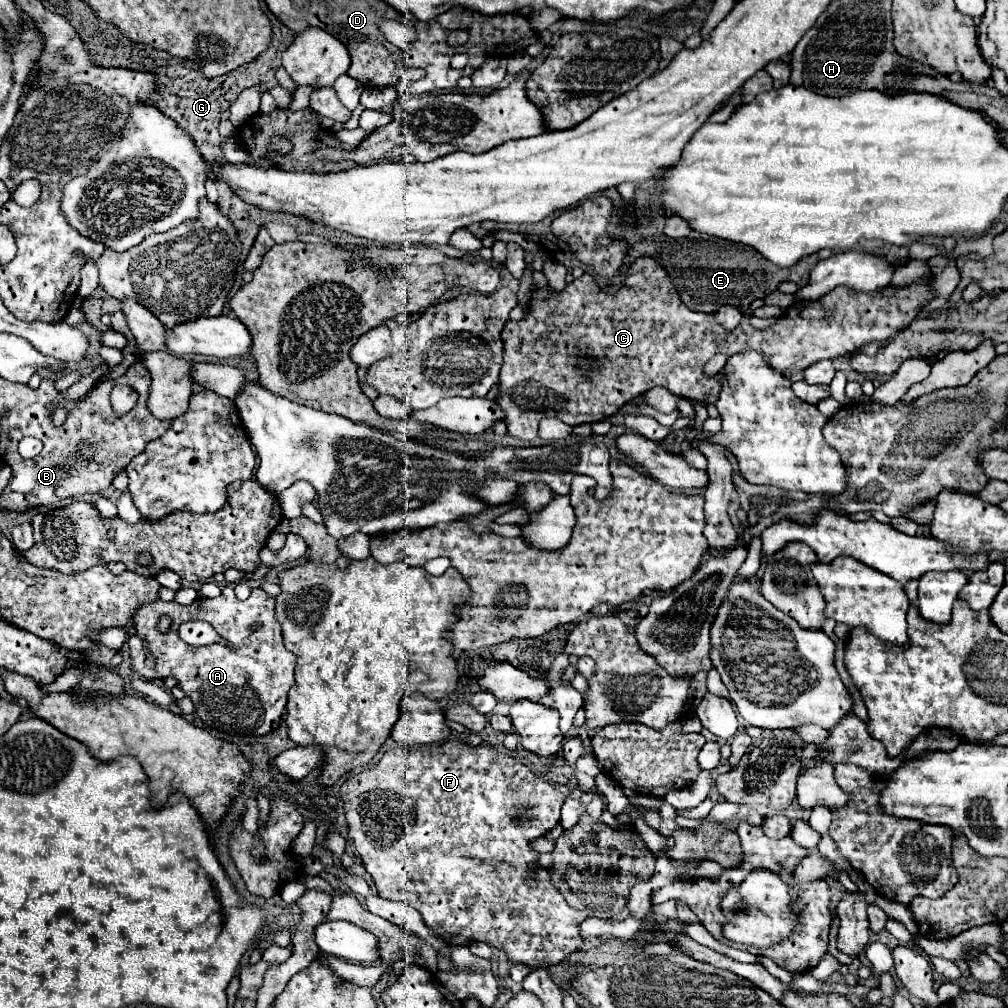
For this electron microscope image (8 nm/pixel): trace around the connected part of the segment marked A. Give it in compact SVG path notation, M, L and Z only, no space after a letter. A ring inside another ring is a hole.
M227 584L221 594L217 598L197 598L193 604L189 606L181 606L177 602L163 602L157 600L155 604L143 604L143 608L139 608L139 612L133 616L135 628L137 628L137 636L131 636L127 640L129 650L131 650L131 662L133 662L133 670L147 678L167 678L173 676L179 680L181 690L185 692L185 696L191 698L193 706L195 706L195 716L201 718L201 722L209 728L221 730L225 734L233 734L233 736L263 736L269 734L277 728L273 728L273 724L281 724L281 716L285 714L285 704L287 704L287 692L293 686L293 668L295 668L295 656L291 652L287 652L283 648L283 638L281 638L281 628L279 622L275 618L275 598L269 598L259 586L253 588L253 594L241 602L235 596L235 590L231 584ZM159 616L169 616L173 620L173 626L167 634L157 632L157 618ZM187 620L205 620L209 622L215 632L225 638L227 642L231 642L231 648L215 642L209 646L189 646L185 642L181 642L177 628L181 626L181 622ZM251 622L261 622L259 630L251 630ZM145 650L153 654L155 658L155 666L145 666Z

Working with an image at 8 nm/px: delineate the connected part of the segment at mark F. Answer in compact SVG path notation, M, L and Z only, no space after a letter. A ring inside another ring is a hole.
M449 740L445 744L433 744L433 746L417 746L411 750L407 750L407 746L397 746L389 752L385 752L377 764L365 768L359 774L349 776L341 784L339 794L343 798L345 818L347 818L347 826L349 826L349 840L353 842L357 854L361 856L365 870L373 876L379 896L385 900L399 900L399 902L413 906L421 914L425 926L431 928L439 938L443 938L447 946L467 946L471 942L487 942L487 944L503 950L511 962L521 962L531 968L559 964L567 954L577 952L581 948L583 936L579 932L579 924L587 918L587 912L571 908L565 902L565 898L561 896L561 892L551 884L549 878L539 878L539 886L535 886L535 888L525 884L527 872L539 868L539 854L533 852L529 848L529 844L533 840L545 836L551 828L555 828L559 824L559 812L565 802L565 794L561 790L557 790L553 784L549 784L547 780L535 776L527 766L517 762L513 756L505 754L503 750L499 750L495 746L483 746L483 744L469 746L463 740ZM519 808L529 810L529 816L525 820L519 820Z

